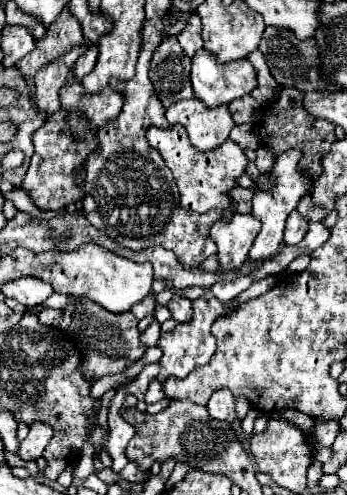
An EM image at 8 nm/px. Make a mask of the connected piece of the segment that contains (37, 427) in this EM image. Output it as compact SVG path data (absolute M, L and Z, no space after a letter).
M33 422L29 426L27 438L19 446L19 452L17 452L19 458L21 460L37 460L37 458L41 458L43 450L51 442L51 436L53 436L51 426L47 426L45 422Z

